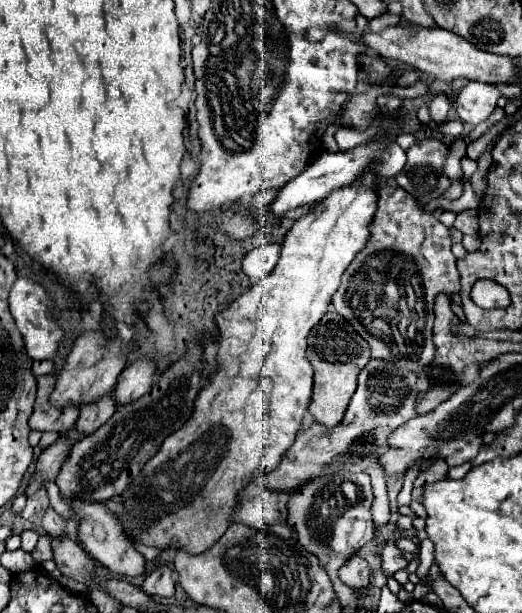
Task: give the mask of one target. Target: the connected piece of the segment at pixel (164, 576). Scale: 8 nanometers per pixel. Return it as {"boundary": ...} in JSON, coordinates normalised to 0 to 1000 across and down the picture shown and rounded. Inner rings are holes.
{"boundary":[[[312,918],[297,922],[278,938],[278,948],[274,948],[270,958],[289,974],[297,974],[297,971],[305,971],[305,974],[328,974],[335,967],[335,951],[331,951],[331,941],[328,941],[328,928],[320,922],[312,922]]]}

